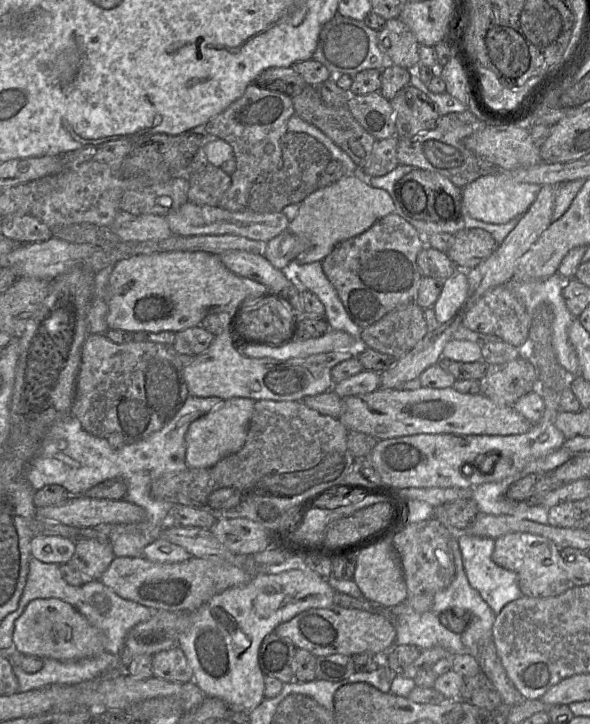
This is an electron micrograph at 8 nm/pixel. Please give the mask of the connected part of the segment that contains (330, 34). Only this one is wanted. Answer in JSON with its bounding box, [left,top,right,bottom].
[312,13,386,76]

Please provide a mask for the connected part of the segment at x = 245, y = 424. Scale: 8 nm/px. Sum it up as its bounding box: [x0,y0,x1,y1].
[186,398,255,468]

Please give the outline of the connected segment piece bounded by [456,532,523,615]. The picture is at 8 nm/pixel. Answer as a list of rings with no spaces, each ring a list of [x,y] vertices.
[[[463,532],[456,534],[469,584],[479,593],[496,615],[501,612],[505,605],[523,596],[519,588],[517,575],[498,566],[493,561],[492,553],[495,543],[493,539],[471,536]]]

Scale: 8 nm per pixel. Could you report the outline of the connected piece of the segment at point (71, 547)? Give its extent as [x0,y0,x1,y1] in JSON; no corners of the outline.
[31,535,75,563]

